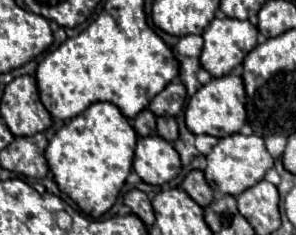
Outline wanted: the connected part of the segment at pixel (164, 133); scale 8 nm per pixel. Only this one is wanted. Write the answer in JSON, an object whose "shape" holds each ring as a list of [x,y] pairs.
{"shape":[[[158,117],[158,135],[166,141],[178,139],[178,123],[174,117]]]}

